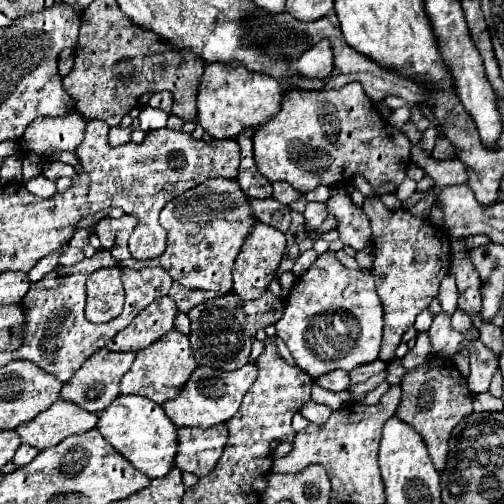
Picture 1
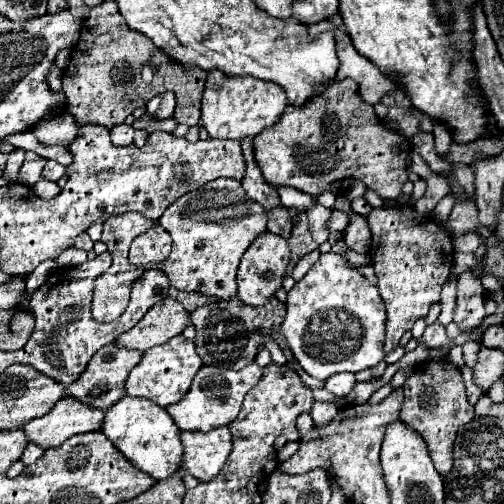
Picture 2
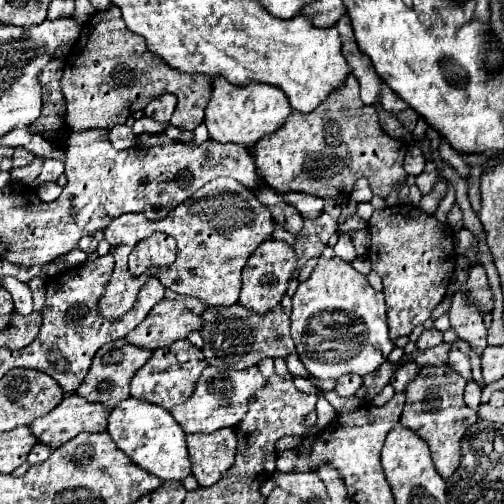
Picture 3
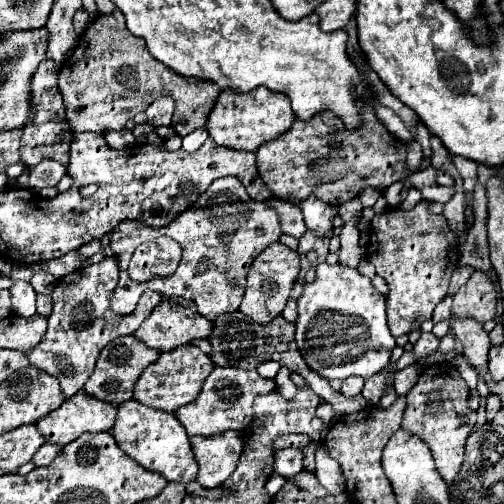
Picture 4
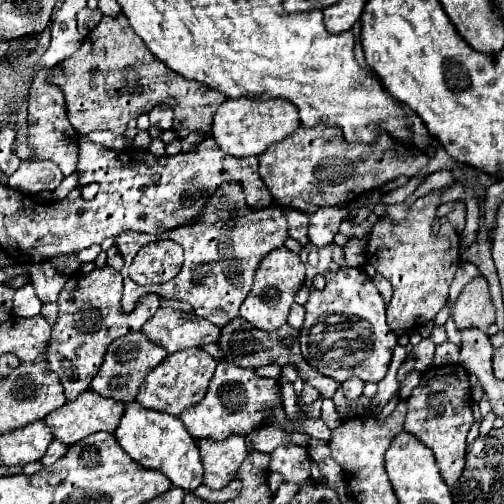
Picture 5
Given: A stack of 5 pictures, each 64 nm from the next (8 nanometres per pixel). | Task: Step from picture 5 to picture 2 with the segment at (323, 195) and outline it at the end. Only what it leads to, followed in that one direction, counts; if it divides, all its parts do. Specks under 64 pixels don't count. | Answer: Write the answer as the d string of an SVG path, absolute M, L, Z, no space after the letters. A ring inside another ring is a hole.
M354 80L332 84L328 92L302 106L288 104L280 120L254 138L256 164L266 182L274 188L292 186L312 196L326 190L342 192L338 184L346 186L352 180L362 180L380 198L398 198L402 184L408 180L408 154L410 142L388 130L384 120L376 116L374 106L362 100Z

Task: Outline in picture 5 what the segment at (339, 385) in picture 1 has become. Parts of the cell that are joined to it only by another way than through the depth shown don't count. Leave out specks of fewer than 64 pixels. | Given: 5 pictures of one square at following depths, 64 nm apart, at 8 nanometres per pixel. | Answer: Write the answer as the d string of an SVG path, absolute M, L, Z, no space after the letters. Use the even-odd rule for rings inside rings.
M348 378L348 380L342 384L342 388L344 388L344 396L346 396L348 400L352 400L352 398L358 398L358 396L362 394L364 382L362 382L362 380L356 380L356 378Z

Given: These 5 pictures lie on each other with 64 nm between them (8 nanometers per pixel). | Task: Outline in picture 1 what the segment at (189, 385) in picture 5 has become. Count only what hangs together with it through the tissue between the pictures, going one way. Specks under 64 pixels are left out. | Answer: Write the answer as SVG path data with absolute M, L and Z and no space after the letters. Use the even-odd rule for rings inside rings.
M170 330L168 334L158 338L156 344L150 344L150 346L136 352L136 360L134 360L132 368L122 376L120 392L146 396L146 398L154 400L156 404L162 404L180 392L180 388L184 386L188 376L196 370L196 366L198 364L192 356L188 336L178 330Z

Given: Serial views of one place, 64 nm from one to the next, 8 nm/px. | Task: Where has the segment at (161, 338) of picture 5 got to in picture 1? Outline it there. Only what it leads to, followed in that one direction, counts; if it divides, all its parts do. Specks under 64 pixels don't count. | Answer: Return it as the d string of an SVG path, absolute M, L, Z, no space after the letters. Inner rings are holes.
M162 296L144 308L128 328L116 334L106 346L110 352L136 352L156 342L164 332L174 328L174 316L178 308L170 296Z

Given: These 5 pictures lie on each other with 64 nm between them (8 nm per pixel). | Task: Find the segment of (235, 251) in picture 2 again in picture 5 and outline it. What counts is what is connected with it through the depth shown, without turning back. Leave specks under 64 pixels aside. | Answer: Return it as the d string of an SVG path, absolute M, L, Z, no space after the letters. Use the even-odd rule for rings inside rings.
M226 182L208 198L206 212L192 220L192 224L182 224L162 234L128 230L128 240L136 240L136 248L132 248L132 252L128 252L128 248L120 252L124 258L122 276L128 276L128 266L132 264L132 258L140 250L140 246L154 242L156 238L176 240L184 248L184 266L176 278L164 282L164 288L160 288L160 296L188 302L194 314L210 320L216 326L224 326L228 320L234 320L238 316L238 308L250 292L252 272L256 270L256 264L272 248L282 246L288 238L288 224L280 208L250 208L246 204L242 186L236 182ZM124 278L124 292L122 292L122 302L120 302L120 308L124 312L132 312L138 298L148 294L148 286L138 286L134 284L130 278Z

